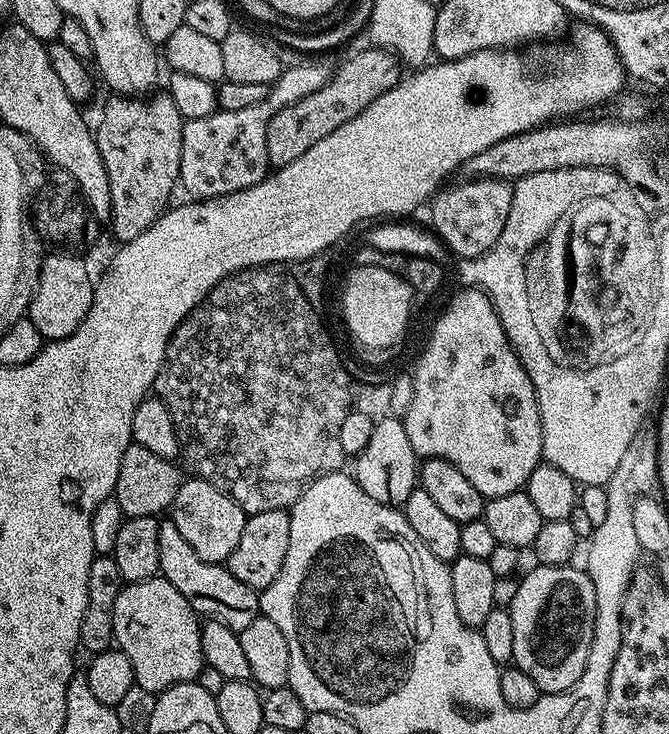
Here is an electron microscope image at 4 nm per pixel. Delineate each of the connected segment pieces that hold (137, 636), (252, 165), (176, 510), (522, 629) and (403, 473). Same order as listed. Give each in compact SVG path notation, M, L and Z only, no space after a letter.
M157 574L151 580L133 580L125 583L114 602L115 647L130 658L134 666L135 687L154 694L164 692L175 684L195 681L205 667L200 630L201 617Z
M271 99L246 106L246 110L226 110L212 112L206 118L185 120L182 129L182 158L180 159L181 189L189 192L189 197L197 200L214 200L217 196L229 196L243 188L262 182L270 171L266 150L266 130L274 111Z
M188 478L183 481L170 509L170 519L178 526L178 534L190 542L194 554L211 564L224 564L230 554L234 554L234 546L238 546L238 538L242 538L242 530L246 514L234 498L230 498L221 488L199 478Z
M571 563L558 566L550 566L549 564L532 566L528 573L525 571L519 577L518 594L514 594L514 602L510 605L514 622L512 660L515 667L530 674L530 678L534 678L534 682L544 694L564 692L567 688L573 688L576 685L578 678L582 678L584 673L594 638L594 614L596 613L594 582L590 582L588 573L583 567L572 567Z
M387 415L377 419L372 425L370 442L366 442L366 450L355 457L354 475L358 486L374 498L374 502L382 502L393 506L403 506L406 498L418 487L418 457L414 446L410 446L410 438L406 435L403 419Z

